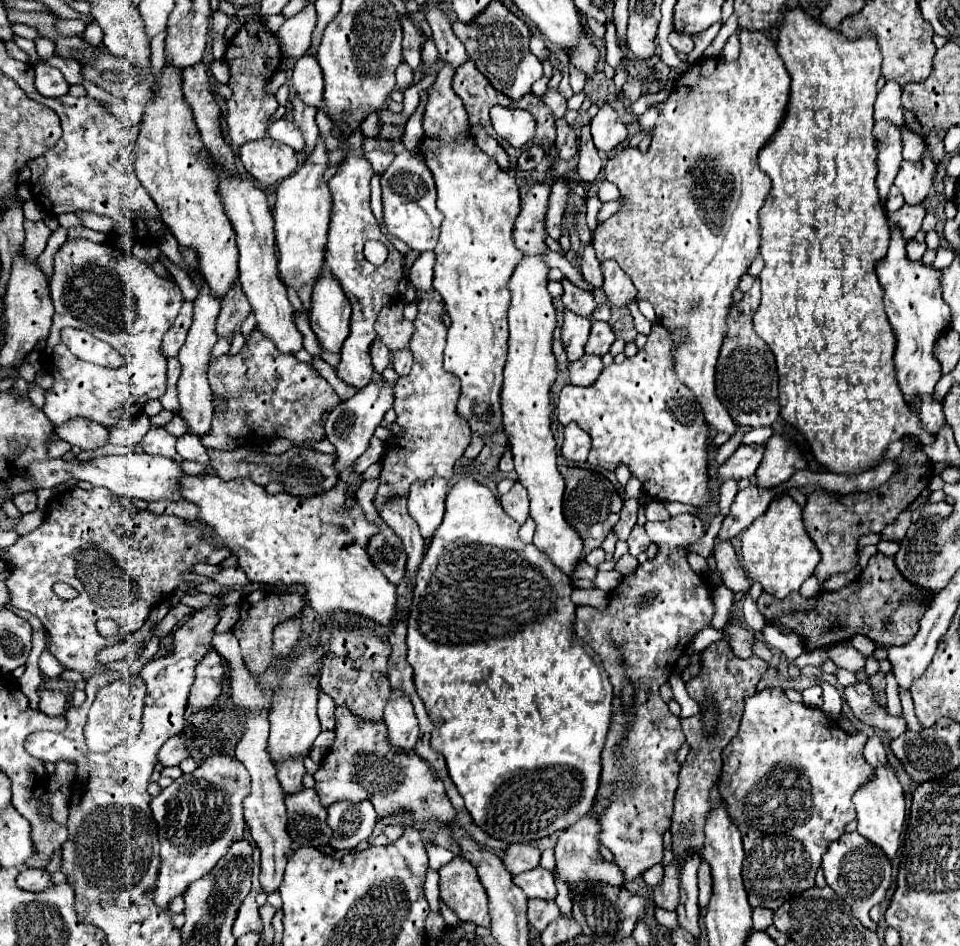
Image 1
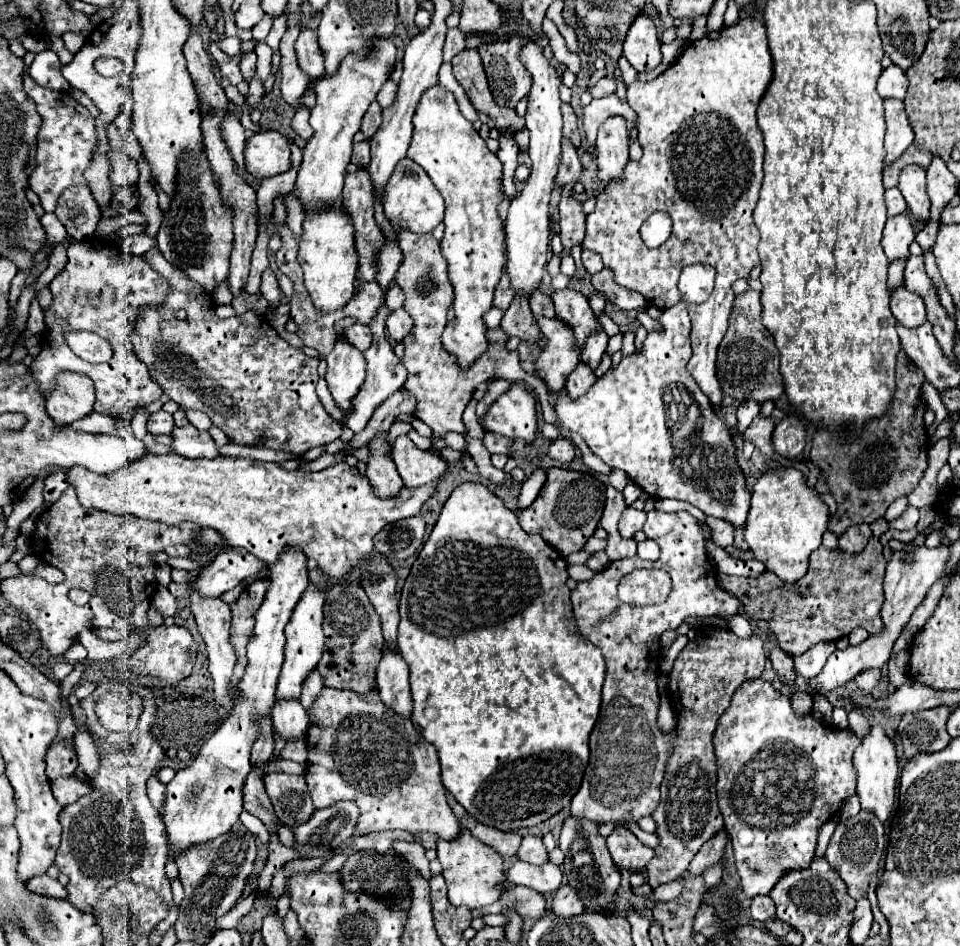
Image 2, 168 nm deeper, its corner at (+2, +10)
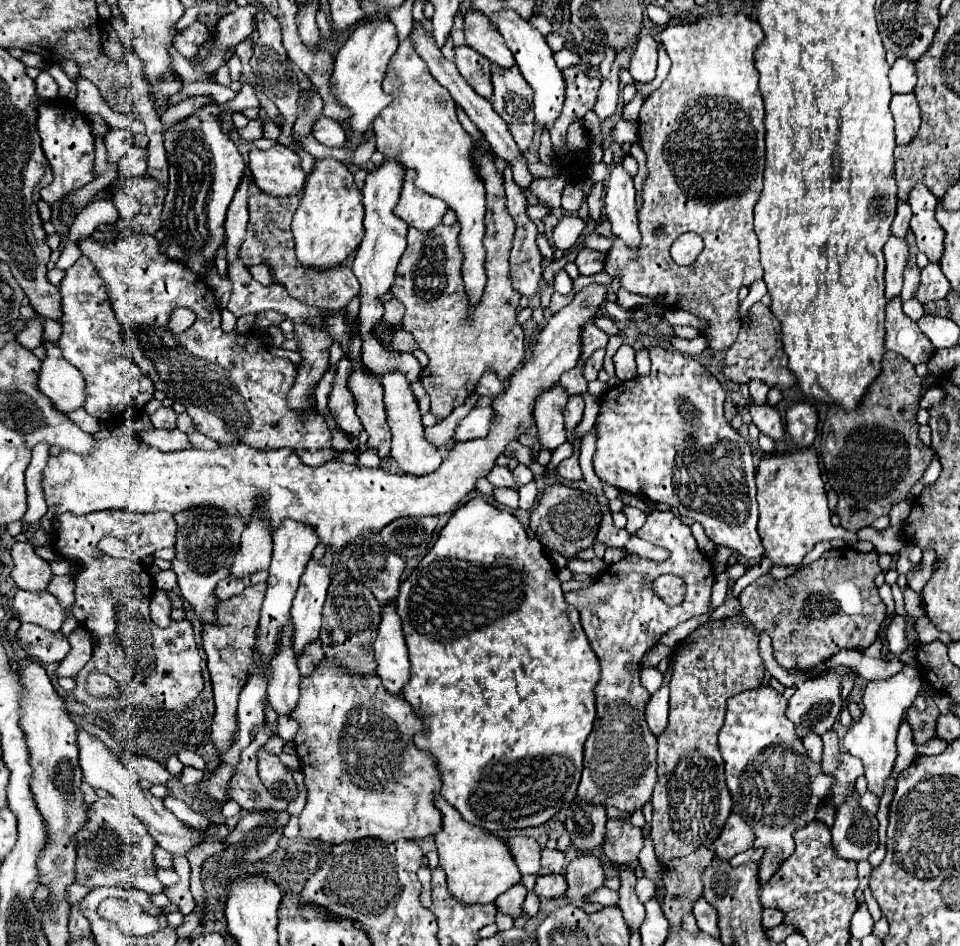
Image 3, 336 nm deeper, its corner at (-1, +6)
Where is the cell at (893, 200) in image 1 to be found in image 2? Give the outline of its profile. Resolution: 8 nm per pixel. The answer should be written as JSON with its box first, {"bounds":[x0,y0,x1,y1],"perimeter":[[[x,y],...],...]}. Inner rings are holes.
{"bounds":[885,188,907,216],"perimeter":[[[891,188],[885,192],[885,200],[887,200],[887,216],[899,216],[907,212],[907,204],[901,196],[901,192],[897,188]]]}

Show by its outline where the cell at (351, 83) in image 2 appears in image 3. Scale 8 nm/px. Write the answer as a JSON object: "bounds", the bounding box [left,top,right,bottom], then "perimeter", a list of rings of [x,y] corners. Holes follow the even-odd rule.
{"bounds":[330,20,398,152],"perimeter":[[[384,20],[384,22],[368,22],[356,26],[356,30],[350,34],[350,38],[336,54],[334,72],[330,76],[330,94],[342,108],[348,108],[350,112],[348,120],[340,122],[342,128],[350,132],[350,138],[344,144],[344,148],[350,152],[354,152],[360,146],[362,136],[372,130],[370,124],[374,122],[374,118],[380,114],[384,106],[390,104],[390,96],[384,94],[382,90],[382,80],[386,76],[388,62],[394,56],[396,48],[398,48],[396,28],[390,20]]]}

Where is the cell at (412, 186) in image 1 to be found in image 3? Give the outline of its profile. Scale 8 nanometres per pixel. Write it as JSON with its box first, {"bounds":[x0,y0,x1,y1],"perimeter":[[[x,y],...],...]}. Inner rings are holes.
{"bounds":[394,170,448,232],"perimeter":[[[406,170],[402,194],[394,208],[394,214],[400,216],[408,226],[418,228],[422,232],[430,232],[438,224],[442,224],[448,206],[442,200],[432,198],[430,194],[418,190],[414,186],[414,176],[416,176],[414,170]]]}

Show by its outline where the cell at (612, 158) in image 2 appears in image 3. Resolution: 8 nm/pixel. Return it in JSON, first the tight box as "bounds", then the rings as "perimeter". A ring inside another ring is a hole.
{"bounds":[604,162,640,246],"perimeter":[[[622,162],[612,164],[610,178],[606,182],[604,212],[612,222],[612,232],[628,246],[640,244],[638,216],[636,216],[636,186],[634,178],[624,170]]]}

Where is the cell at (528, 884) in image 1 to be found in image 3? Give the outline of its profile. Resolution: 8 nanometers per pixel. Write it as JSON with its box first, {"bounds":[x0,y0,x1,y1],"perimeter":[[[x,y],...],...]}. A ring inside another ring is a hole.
{"bounds":[534,874,568,898],"perimeter":[[[544,874],[544,876],[538,876],[534,884],[534,894],[540,898],[558,898],[558,896],[564,896],[566,888],[568,884],[562,874]]]}

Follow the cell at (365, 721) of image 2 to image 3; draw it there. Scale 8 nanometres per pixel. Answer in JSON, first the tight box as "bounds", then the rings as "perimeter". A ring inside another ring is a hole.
{"bounds":[290,660,442,844],"perimeter":[[[322,660],[312,676],[302,678],[300,700],[290,718],[300,722],[294,746],[302,762],[308,792],[306,806],[300,814],[300,838],[328,844],[360,838],[396,842],[402,838],[420,840],[442,830],[442,812],[438,812],[434,804],[434,796],[438,796],[442,788],[442,772],[430,752],[414,744],[414,734],[424,732],[424,724],[402,696],[394,696],[382,688],[376,674],[352,676],[334,662]]]}

